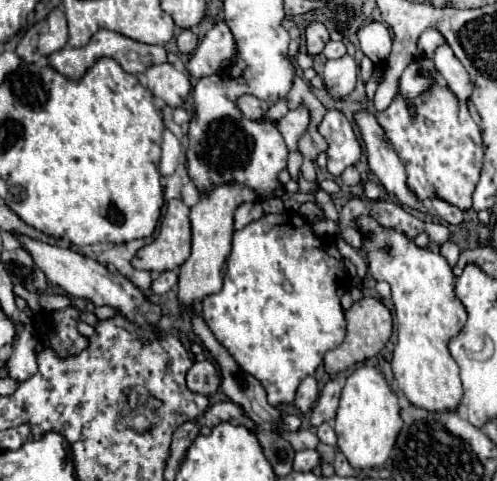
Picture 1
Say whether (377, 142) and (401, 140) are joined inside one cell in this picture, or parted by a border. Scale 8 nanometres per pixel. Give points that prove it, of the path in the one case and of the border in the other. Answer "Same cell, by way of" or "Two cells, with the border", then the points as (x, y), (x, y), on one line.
Two cells, with the border (376, 115), (378, 124), (384, 129), (386, 138), (390, 141), (394, 152), (398, 155), (400, 162), (402, 162), (406, 169), (406, 184), (414, 194)

